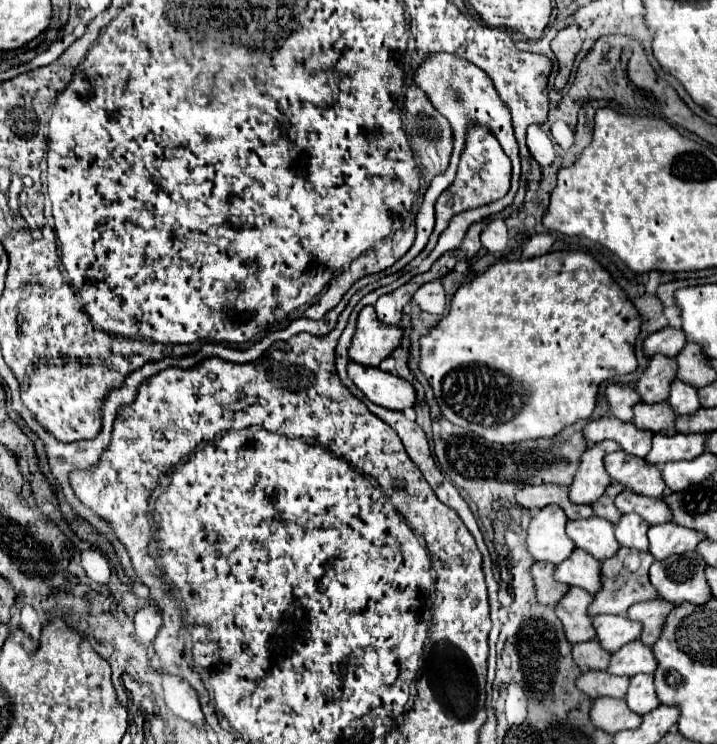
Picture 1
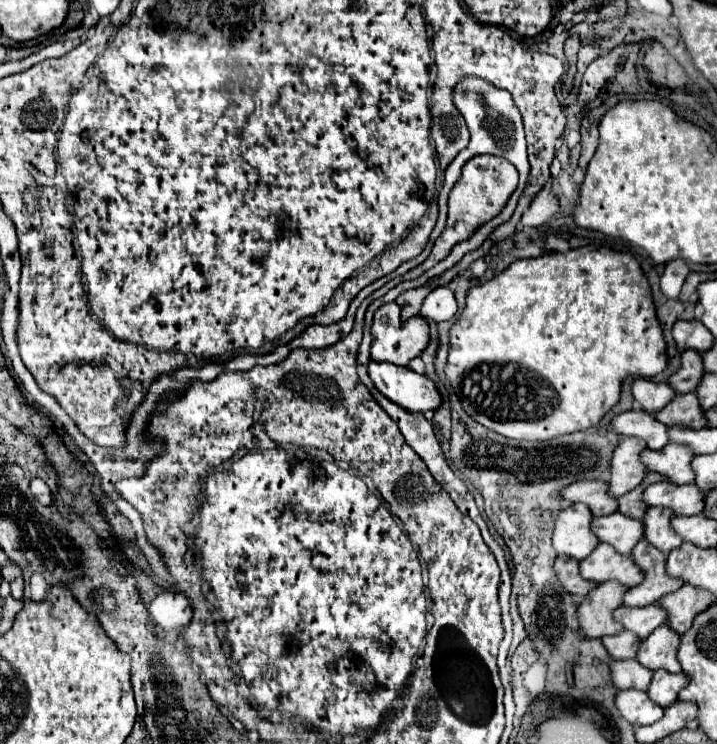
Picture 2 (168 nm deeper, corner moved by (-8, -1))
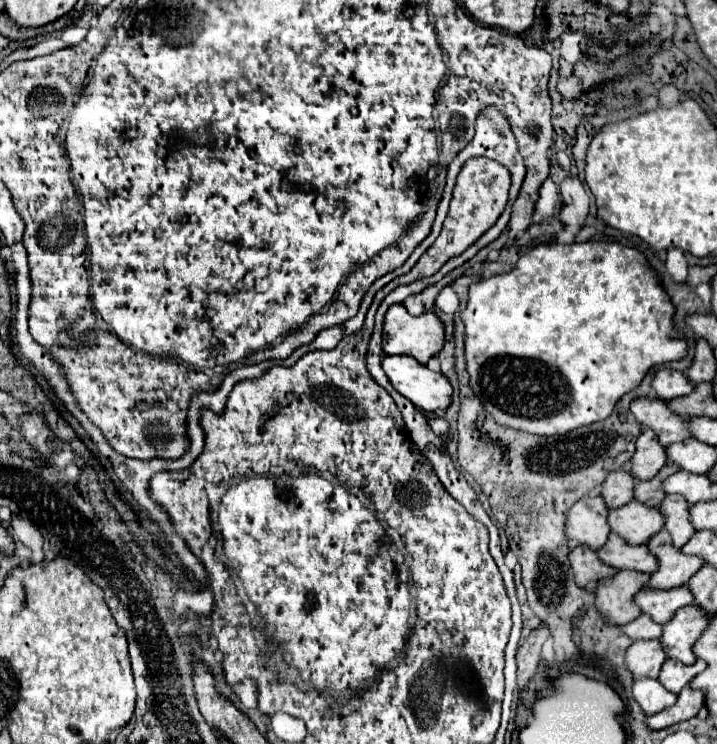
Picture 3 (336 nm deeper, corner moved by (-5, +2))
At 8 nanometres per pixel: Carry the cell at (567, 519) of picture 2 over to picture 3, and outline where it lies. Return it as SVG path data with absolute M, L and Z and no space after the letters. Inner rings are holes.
M600 496L578 500L568 510L568 516L566 516L566 538L572 544L588 544L588 548L600 548L608 540L608 534L610 534L606 516L608 516L608 508L606 508L604 500L600 500Z

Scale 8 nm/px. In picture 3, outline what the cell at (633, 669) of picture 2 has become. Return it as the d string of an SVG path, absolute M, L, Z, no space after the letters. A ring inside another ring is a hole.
M658 640L632 642L626 652L626 668L634 678L658 678L660 666L666 660L664 650Z

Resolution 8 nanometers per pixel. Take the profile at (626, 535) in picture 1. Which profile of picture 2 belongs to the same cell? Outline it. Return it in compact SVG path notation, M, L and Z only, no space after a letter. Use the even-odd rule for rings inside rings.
M649 507L643 517L645 539L665 553L677 549L683 543L683 539L671 527L673 517L673 511L665 507Z

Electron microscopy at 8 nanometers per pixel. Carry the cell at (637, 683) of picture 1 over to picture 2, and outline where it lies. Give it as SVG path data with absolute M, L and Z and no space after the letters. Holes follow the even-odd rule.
M657 669L653 673L653 681L649 687L649 697L659 703L661 707L669 707L671 703L677 701L677 693L689 683L689 677L685 673L673 675L669 671Z

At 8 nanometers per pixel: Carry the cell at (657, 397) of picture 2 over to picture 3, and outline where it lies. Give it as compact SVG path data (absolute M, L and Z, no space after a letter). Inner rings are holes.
M658 370L652 378L652 388L656 396L664 402L686 396L692 392L692 384L686 380L686 376L678 370Z

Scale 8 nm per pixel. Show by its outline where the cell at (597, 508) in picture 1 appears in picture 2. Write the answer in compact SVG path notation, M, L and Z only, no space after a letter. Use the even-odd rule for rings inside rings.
M649 473L647 479L645 479L639 487L635 487L635 491L629 491L627 495L621 495L621 497L619 497L619 511L625 513L625 515L629 515L629 517L641 519L641 517L645 515L647 507L649 507L649 505L643 501L643 491L645 491L651 483L657 483L657 481L663 481L663 479L665 479L665 475L661 475L661 473Z

